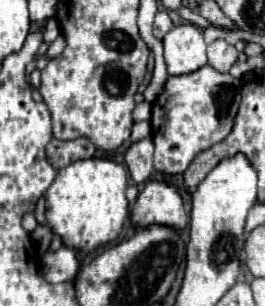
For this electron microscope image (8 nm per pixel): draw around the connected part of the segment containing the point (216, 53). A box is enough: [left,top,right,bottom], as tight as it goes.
[207,40,239,72]

